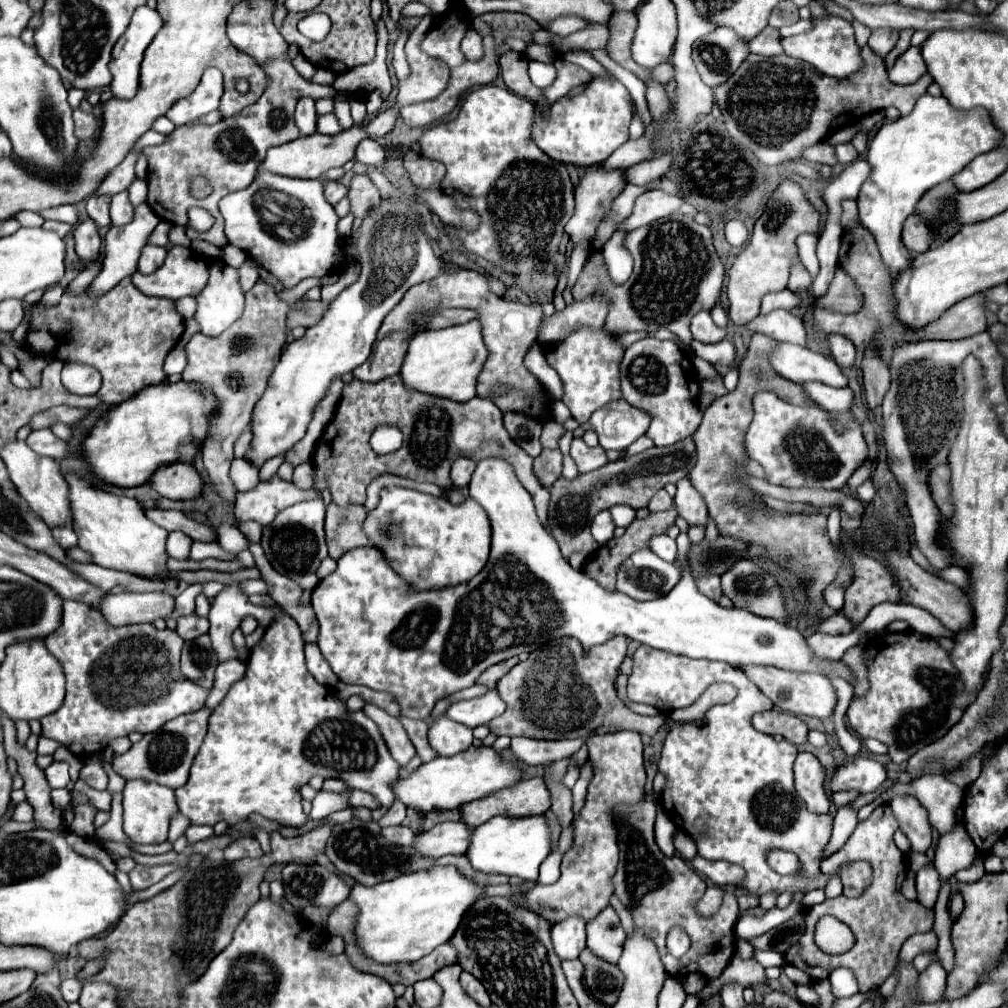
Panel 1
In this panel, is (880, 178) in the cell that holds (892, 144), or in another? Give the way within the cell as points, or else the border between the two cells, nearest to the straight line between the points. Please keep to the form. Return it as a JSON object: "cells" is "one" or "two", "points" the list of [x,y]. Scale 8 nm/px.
{"cells":"one","points":[[890,161]]}

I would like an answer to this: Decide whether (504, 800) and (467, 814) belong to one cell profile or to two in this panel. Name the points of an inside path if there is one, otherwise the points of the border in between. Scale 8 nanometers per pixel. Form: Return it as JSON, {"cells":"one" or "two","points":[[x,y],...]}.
{"cells":"one","points":[[486,810]]}

